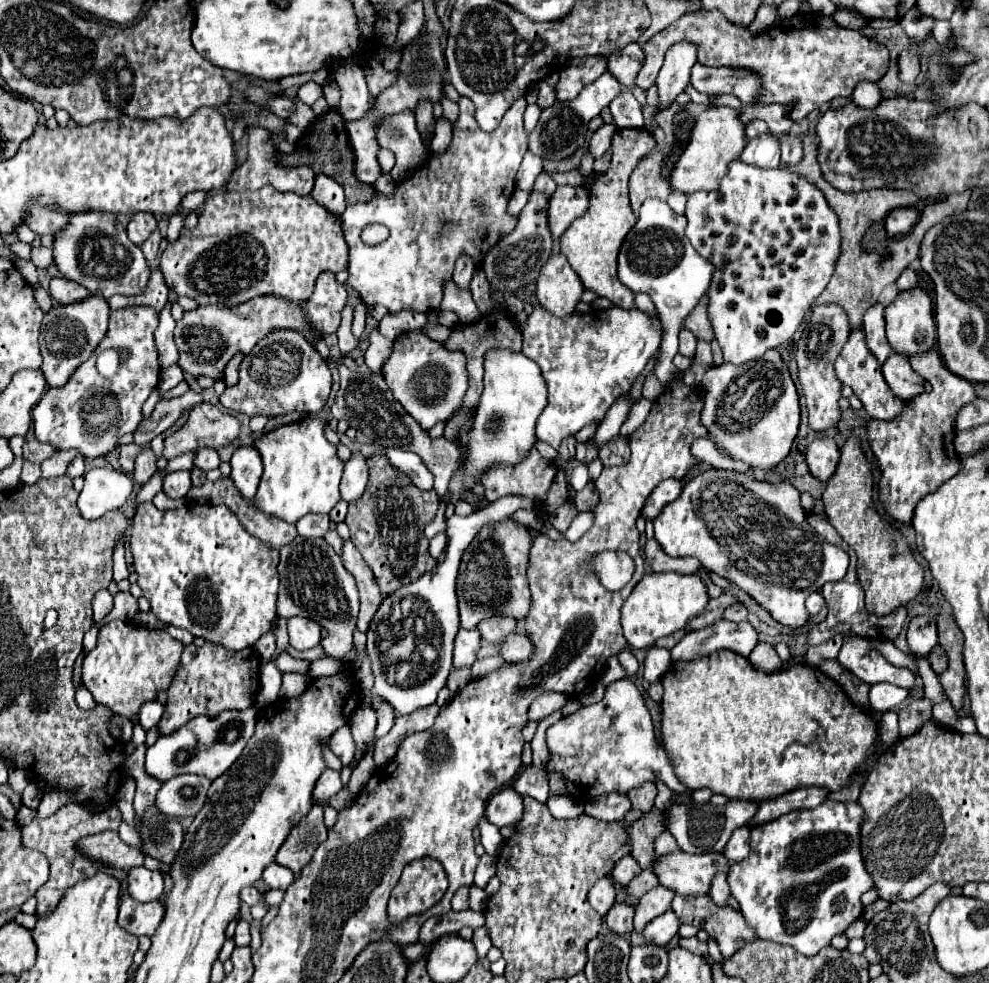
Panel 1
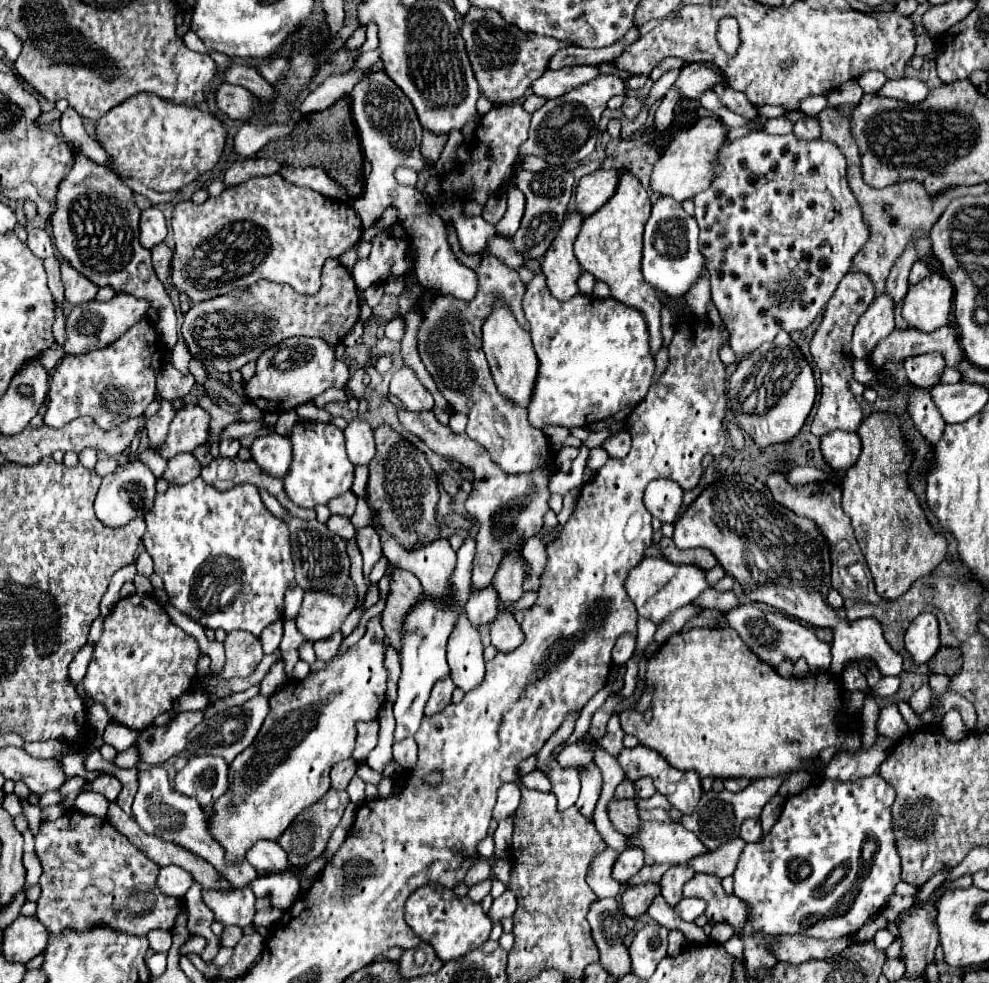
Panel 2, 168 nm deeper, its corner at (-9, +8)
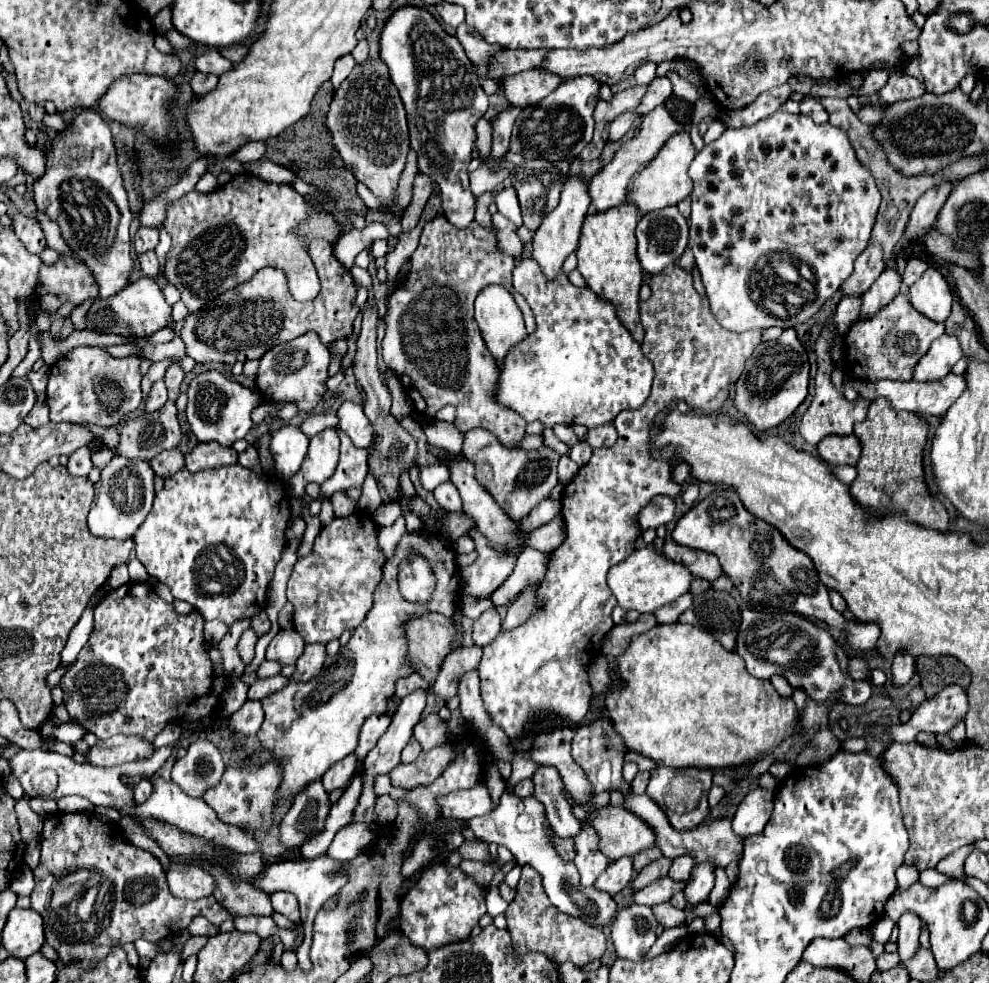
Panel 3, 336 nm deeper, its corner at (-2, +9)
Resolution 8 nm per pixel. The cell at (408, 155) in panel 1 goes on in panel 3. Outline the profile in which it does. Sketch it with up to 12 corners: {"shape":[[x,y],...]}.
{"shape":[[381,60],[357,64],[327,114],[353,176],[393,206],[411,146]]}

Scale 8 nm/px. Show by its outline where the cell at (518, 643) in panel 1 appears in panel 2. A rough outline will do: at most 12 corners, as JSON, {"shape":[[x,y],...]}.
{"shape":[[512,613],[490,623],[490,641],[498,651],[512,651],[522,629]]}

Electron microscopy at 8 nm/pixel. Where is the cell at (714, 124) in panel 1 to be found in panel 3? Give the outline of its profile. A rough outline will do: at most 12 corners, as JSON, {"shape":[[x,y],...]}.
{"shape":[[673,134],[635,178],[627,200],[641,214],[693,192],[687,168],[697,150]]}

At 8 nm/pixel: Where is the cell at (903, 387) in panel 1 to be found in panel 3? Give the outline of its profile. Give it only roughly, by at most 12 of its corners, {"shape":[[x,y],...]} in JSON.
{"shape":[[943,334],[915,364],[913,380],[945,378],[963,352]]}

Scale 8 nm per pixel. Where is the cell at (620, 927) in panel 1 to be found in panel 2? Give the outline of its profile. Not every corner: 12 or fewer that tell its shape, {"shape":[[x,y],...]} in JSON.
{"shape":[[660,883],[626,887],[622,909],[638,919],[660,895]]}

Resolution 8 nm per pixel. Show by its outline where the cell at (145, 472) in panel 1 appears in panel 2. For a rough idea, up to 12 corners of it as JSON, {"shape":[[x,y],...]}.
{"shape":[[162,399],[160,409],[146,423],[150,449],[164,443],[176,409]]}

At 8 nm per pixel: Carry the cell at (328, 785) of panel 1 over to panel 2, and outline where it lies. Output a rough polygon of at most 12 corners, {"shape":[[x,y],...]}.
{"shape":[[354,757],[332,767],[332,787],[346,789],[356,775]]}

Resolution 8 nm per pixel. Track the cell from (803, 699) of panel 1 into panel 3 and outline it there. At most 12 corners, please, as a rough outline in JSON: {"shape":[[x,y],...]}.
{"shape":[[659,624],[605,706],[669,768],[753,764],[797,706],[709,632]]}

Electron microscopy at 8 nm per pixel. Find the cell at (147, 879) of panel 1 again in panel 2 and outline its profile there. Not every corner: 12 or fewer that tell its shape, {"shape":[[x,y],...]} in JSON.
{"shape":[[178,865],[160,869],[158,885],[166,895],[184,897],[194,883]]}

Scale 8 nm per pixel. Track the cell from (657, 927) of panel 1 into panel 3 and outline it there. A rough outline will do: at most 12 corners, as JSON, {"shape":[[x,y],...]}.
{"shape":[[695,866],[683,890],[687,904],[709,898],[715,866]]}

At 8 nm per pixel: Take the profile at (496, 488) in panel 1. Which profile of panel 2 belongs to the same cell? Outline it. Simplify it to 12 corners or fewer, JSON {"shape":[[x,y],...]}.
{"shape":[[488,249],[478,293],[420,295],[420,359],[466,435],[516,475],[552,467],[540,429],[496,389],[480,327],[524,283]]}

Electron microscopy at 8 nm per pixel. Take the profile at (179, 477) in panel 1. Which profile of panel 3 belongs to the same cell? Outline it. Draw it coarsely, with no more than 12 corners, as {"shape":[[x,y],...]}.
{"shape":[[165,450],[151,460],[157,476],[167,478],[185,466],[181,450]]}

